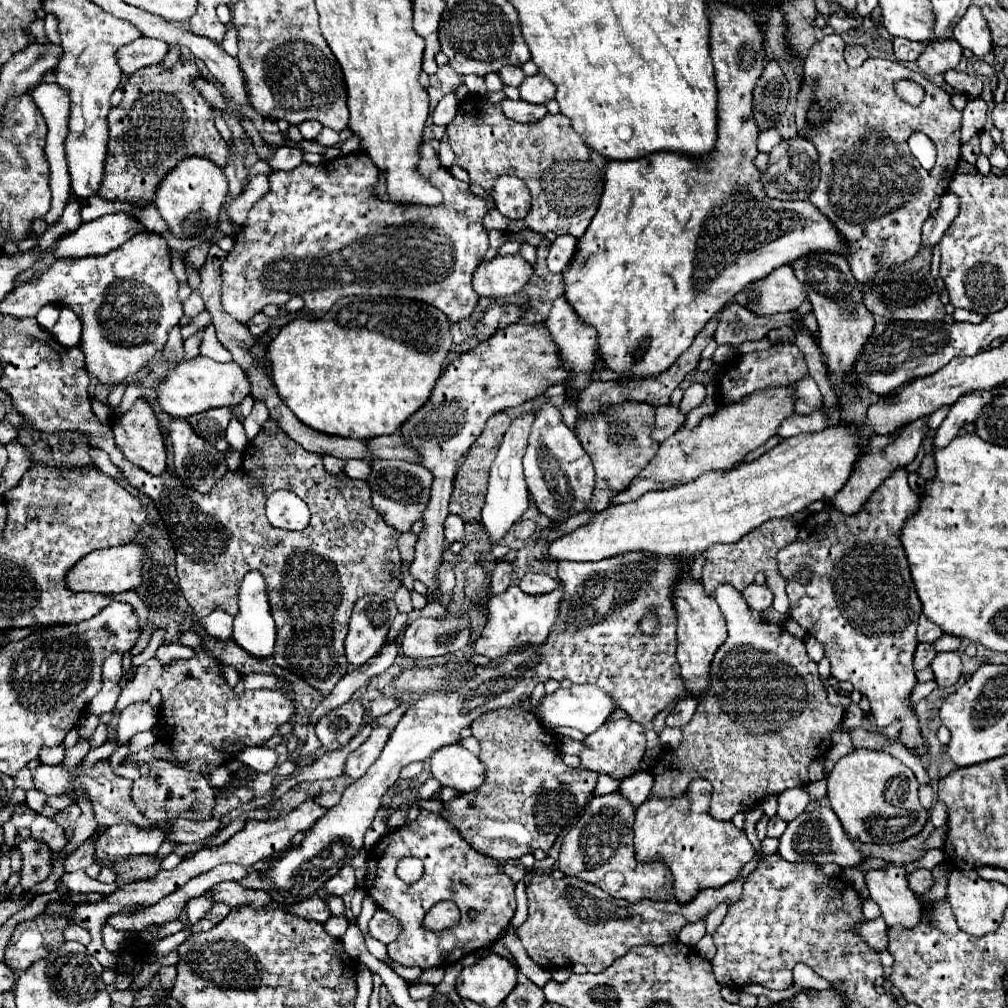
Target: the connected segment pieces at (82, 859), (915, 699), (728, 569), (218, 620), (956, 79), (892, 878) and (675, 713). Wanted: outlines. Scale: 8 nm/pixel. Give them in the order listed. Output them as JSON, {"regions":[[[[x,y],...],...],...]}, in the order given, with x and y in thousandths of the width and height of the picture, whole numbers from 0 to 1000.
{"regions":[[[[98,820],[94,824],[94,828],[90,828],[78,842],[74,842],[66,854],[64,854],[64,864],[78,864],[78,862],[86,862],[90,856],[94,856],[94,838],[98,828],[102,826],[104,820]]],[[[924,676],[924,678],[920,678],[920,680],[908,680],[908,684],[906,684],[904,689],[902,689],[902,697],[904,697],[904,699],[912,697],[912,695],[918,693],[926,684],[928,684],[928,676]]],[[[775,515],[775,517],[761,517],[759,521],[755,521],[755,525],[747,525],[747,529],[741,529],[739,533],[735,533],[735,537],[727,539],[727,541],[707,541],[699,547],[701,559],[697,564],[697,580],[699,586],[703,590],[707,590],[709,582],[715,578],[725,578],[729,584],[737,586],[741,580],[747,578],[749,568],[757,566],[760,572],[760,579],[765,582],[768,590],[766,602],[773,608],[781,608],[783,604],[782,591],[779,584],[779,574],[775,572],[773,564],[771,564],[771,547],[777,545],[781,539],[785,539],[791,533],[791,521],[785,519],[785,515]]],[[[215,602],[215,604],[211,604],[205,612],[201,612],[199,614],[199,620],[201,620],[201,624],[203,624],[203,628],[205,630],[209,630],[209,632],[215,632],[215,634],[225,634],[225,632],[229,632],[229,622],[231,622],[231,612],[225,608],[225,606],[221,606],[219,602]]],[[[939,70],[936,76],[945,88],[949,88],[953,92],[959,92],[963,98],[973,94],[975,82],[973,82],[973,78],[969,74],[959,74],[959,72],[951,72],[951,70]]],[[[878,860],[862,864],[858,878],[864,892],[874,900],[874,910],[882,920],[894,918],[906,922],[914,914],[914,896],[900,878],[900,868],[894,860]]],[[[680,691],[680,693],[676,693],[676,695],[668,701],[668,705],[662,709],[660,719],[664,719],[664,721],[674,721],[674,723],[680,721],[680,719],[686,715],[686,711],[688,711],[689,701],[691,701],[691,693],[689,693],[689,691]]]]}

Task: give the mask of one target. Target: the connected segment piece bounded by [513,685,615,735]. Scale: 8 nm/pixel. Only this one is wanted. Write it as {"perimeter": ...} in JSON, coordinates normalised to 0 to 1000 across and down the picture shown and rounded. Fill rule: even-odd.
{"perimeter":[[[568,680],[566,684],[553,684],[547,689],[541,689],[533,699],[527,697],[527,691],[523,691],[521,695],[515,695],[513,699],[509,699],[509,703],[519,703],[523,707],[533,707],[533,711],[543,717],[545,721],[568,721],[578,725],[580,729],[592,725],[600,713],[606,709],[606,705],[610,705],[610,697],[608,693],[598,688],[594,682],[590,680]]]}

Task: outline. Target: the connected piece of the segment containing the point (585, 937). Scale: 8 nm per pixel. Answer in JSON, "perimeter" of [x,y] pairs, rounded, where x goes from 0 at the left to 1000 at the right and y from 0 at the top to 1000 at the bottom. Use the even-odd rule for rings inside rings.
{"perimeter":[[[529,868],[527,876],[523,878],[523,892],[525,892],[525,910],[523,914],[513,922],[515,932],[519,934],[519,939],[523,947],[539,961],[545,959],[568,959],[570,955],[578,955],[586,965],[596,965],[602,961],[612,949],[620,947],[626,939],[630,938],[660,938],[662,934],[672,932],[672,926],[686,916],[699,914],[701,908],[713,900],[715,896],[727,898],[735,890],[735,882],[741,870],[733,868],[729,874],[723,874],[721,878],[713,882],[699,882],[695,884],[686,896],[672,896],[672,894],[616,894],[610,890],[604,890],[598,882],[592,878],[586,878],[582,874],[576,874],[574,870],[557,870],[557,872],[547,872],[541,868]]]}

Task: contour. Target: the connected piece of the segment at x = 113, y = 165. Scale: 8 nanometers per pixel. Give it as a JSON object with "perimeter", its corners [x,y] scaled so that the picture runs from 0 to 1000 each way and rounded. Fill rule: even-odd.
{"perimeter":[[[178,61],[170,70],[164,70],[160,64],[142,66],[140,70],[132,72],[122,84],[122,100],[110,108],[108,112],[108,156],[104,160],[104,172],[100,180],[100,188],[96,189],[98,195],[106,199],[134,199],[136,205],[144,205],[152,201],[156,186],[160,184],[162,176],[176,166],[178,160],[186,156],[203,156],[211,160],[215,166],[223,166],[227,160],[227,148],[221,136],[217,134],[209,104],[197,94],[195,88],[189,86],[189,78],[195,76],[195,64],[191,61]]]}

